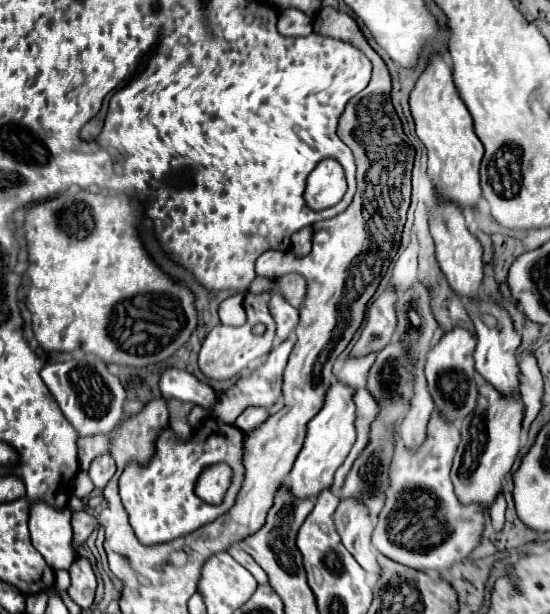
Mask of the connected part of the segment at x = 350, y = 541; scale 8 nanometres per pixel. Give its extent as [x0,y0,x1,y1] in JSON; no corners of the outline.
[333,499,379,573]

